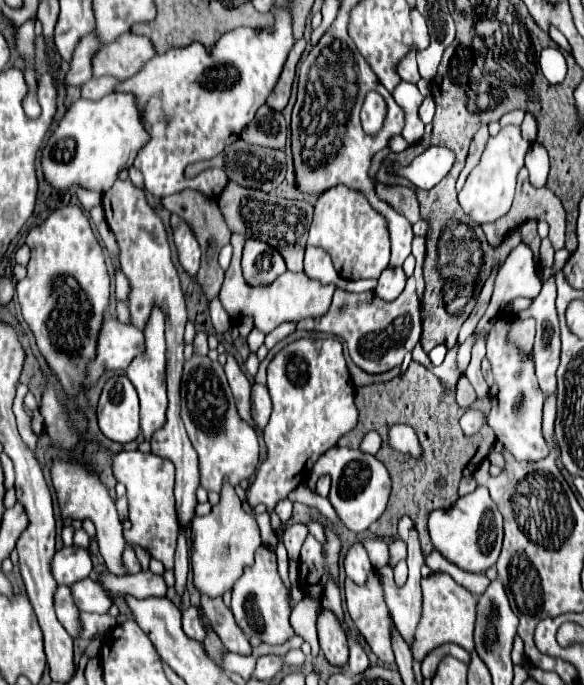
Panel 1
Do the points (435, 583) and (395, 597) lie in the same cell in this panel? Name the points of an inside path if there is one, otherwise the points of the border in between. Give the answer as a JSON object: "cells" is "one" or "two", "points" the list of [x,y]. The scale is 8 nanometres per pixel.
{"cells":"two","points":[[411,647],[413,646],[415,640],[415,633],[417,627],[419,627],[420,620],[422,619],[423,594],[421,587],[421,579],[423,578]]}

